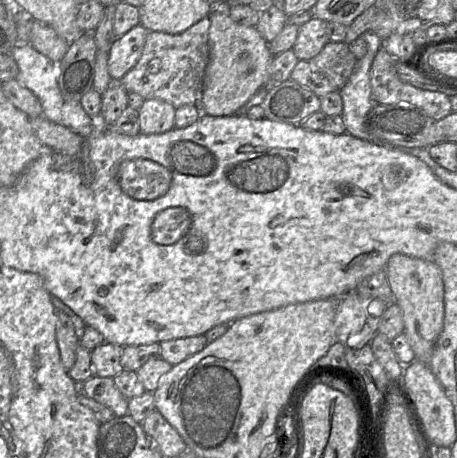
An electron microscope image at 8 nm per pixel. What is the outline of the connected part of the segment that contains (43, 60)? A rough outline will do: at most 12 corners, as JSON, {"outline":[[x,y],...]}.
{"outline":[[30,44],[10,54],[16,80],[39,99],[46,119],[61,123],[60,62]]}

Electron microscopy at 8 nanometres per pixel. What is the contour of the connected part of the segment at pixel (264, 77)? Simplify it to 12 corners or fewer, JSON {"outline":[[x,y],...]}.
{"outline":[[209,17],[201,110],[231,116],[268,85],[256,27]]}

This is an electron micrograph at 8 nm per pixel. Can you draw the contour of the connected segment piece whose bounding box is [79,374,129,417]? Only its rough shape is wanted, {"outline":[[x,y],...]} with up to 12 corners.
{"outline":[[95,374],[79,388],[110,408],[128,414],[129,399],[112,377]]}

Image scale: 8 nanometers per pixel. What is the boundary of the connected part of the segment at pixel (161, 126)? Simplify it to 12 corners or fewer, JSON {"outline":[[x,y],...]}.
{"outline":[[146,99],[139,109],[142,134],[175,127],[176,108]]}

